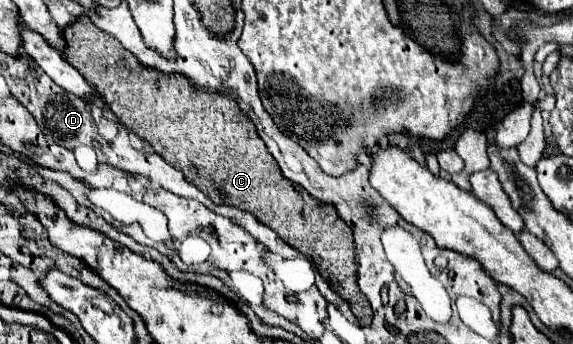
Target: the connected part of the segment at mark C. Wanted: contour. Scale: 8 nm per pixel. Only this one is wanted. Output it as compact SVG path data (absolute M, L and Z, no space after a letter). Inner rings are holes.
M80 17L74 25L66 27L64 35L68 41L68 49L64 51L66 61L70 61L70 65L74 65L82 73L82 77L98 91L98 95L106 101L110 111L126 129L134 131L138 137L150 143L172 167L184 173L186 181L194 183L216 205L230 205L252 213L260 223L274 229L290 247L294 247L300 253L310 253L310 257L314 257L316 261L316 269L320 271L320 275L338 295L342 295L350 303L350 309L356 315L358 323L362 327L372 323L370 303L360 293L356 283L352 229L336 215L334 205L320 203L306 189L282 177L278 163L268 153L264 141L256 135L252 121L240 111L238 103L230 95L206 91L194 93L186 77L168 77L154 69L142 67L136 59L126 59L126 49L118 41L114 41L114 37L96 29L88 17Z

